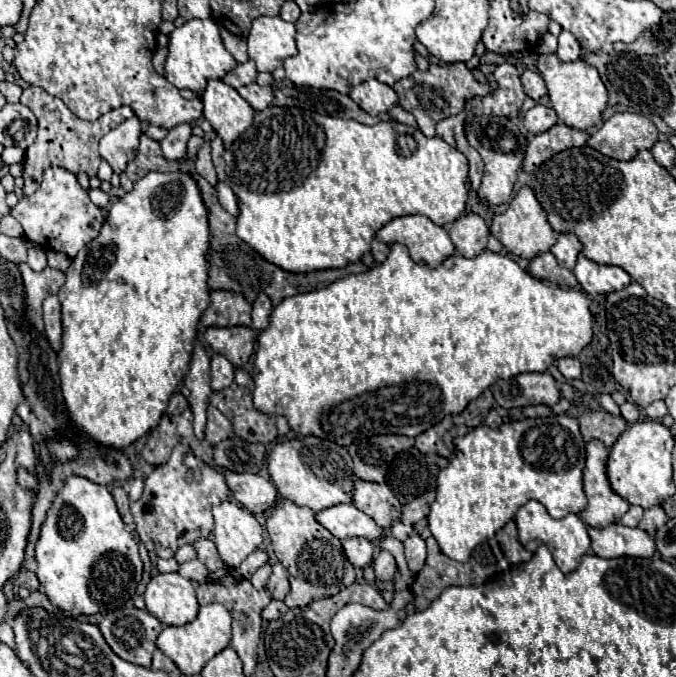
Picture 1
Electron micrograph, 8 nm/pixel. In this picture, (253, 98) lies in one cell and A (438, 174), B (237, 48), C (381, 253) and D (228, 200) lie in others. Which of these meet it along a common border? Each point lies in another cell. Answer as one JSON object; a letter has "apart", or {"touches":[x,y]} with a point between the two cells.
{"A":{"touches":[263,108]},"B":"apart","C":"apart","D":"apart"}

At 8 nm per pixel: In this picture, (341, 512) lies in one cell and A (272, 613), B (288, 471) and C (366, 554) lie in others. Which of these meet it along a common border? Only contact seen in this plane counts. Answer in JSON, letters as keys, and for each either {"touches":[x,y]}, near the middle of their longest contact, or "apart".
{"A":"apart","B":{"touches":[332,505]},"C":{"touches":[359,536]}}

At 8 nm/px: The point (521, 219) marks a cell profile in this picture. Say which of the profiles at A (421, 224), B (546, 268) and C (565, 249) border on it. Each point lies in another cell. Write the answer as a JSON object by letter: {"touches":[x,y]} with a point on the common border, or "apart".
{"A":"apart","B":{"touches":[539,254]},"C":{"touches":[554,243]}}

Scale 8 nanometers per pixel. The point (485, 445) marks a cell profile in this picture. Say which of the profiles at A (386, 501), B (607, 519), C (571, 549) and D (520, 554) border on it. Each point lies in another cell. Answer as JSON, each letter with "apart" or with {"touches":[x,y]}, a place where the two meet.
{"A":"apart","B":{"touches":[582,480]},"C":{"touches":[544,508]},"D":{"touches":[503,526]}}

